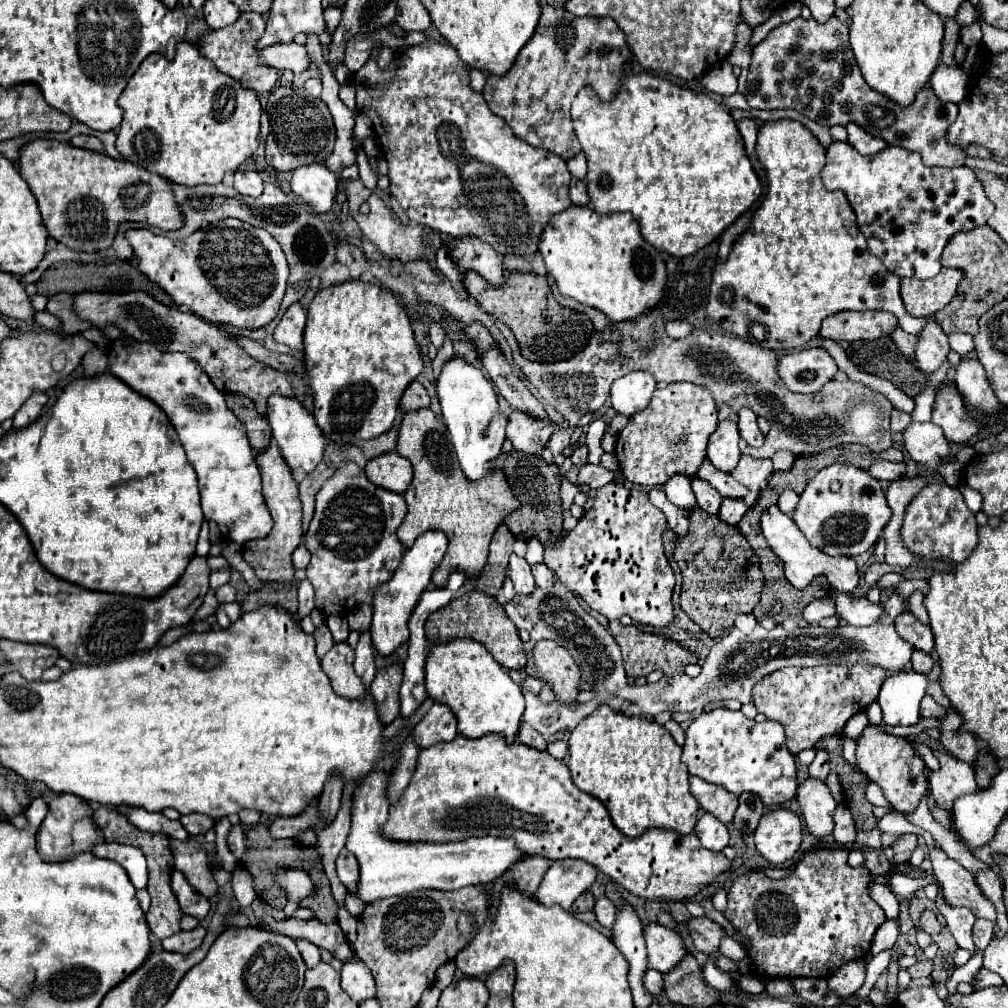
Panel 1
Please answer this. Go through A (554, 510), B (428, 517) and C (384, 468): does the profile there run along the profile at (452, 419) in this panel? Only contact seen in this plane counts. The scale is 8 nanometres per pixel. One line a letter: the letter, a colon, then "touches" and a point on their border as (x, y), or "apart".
A: touches (493, 459)
B: touches (457, 458)
C: apart

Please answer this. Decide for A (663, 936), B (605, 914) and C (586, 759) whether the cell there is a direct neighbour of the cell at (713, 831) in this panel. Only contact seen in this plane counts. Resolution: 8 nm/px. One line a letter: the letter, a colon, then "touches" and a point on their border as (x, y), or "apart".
A: apart
B: apart
C: touches (697, 820)

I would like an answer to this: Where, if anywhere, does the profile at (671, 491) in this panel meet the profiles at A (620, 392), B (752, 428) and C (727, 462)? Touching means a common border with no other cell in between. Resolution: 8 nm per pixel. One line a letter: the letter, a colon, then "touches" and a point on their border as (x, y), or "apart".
A: apart
B: apart
C: apart

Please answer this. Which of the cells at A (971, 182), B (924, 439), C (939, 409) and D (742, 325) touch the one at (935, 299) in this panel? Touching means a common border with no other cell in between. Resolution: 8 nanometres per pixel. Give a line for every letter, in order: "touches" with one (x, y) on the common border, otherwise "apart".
A: touches (921, 278)
B: apart
C: apart
D: touches (905, 306)

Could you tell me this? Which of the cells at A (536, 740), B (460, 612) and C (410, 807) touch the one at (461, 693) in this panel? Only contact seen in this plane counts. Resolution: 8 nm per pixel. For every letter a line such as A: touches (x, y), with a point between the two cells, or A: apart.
A: touches (518, 730)
B: touches (481, 645)
C: touches (488, 734)

